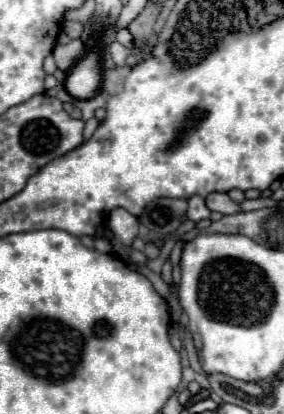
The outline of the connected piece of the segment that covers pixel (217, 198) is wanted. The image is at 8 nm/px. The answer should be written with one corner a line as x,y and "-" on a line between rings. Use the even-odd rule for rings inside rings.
213,192
205,198
207,202
207,208
209,210
215,210
215,212
221,212
221,214
235,214
239,212
239,204
233,202
225,192

